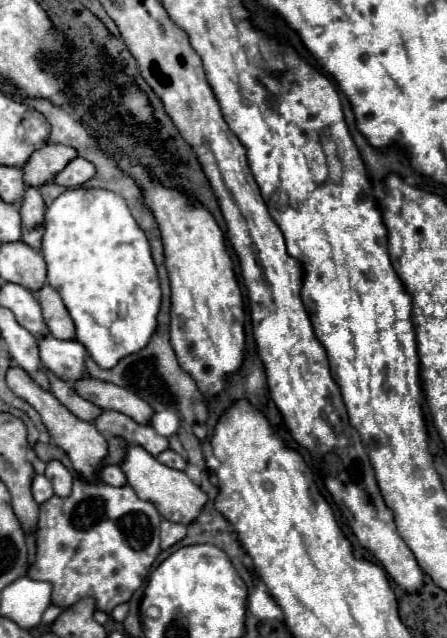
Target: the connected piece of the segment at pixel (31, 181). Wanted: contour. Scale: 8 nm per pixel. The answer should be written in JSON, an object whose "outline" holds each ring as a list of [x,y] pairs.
{"outline":[[[46,144],[44,148],[36,150],[22,168],[26,186],[40,188],[44,184],[52,184],[56,174],[62,172],[76,156],[78,152],[72,146],[62,144]]]}

